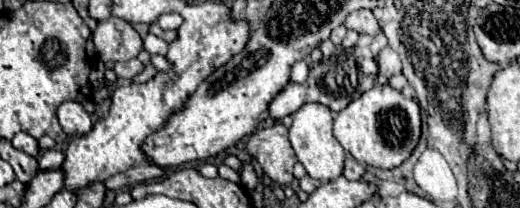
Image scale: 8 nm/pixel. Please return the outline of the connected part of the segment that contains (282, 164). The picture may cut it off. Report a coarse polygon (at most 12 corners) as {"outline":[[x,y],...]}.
{"outline":[[282,123],[252,133],[248,153],[280,185],[296,153]]}

